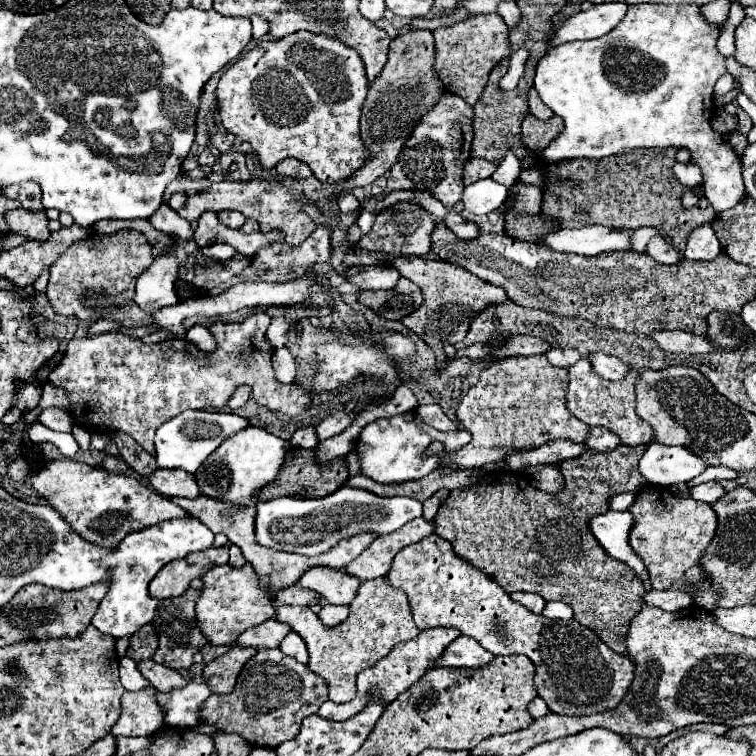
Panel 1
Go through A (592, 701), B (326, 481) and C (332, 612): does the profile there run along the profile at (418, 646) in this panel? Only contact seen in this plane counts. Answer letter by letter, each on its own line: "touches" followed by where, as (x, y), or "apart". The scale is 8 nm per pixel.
A: touches (443, 626)
B: apart
C: apart

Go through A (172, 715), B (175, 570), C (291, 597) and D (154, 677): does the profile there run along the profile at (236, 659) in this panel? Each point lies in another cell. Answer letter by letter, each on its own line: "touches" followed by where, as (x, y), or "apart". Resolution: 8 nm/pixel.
A: touches (207, 684)
B: apart
C: apart
D: apart

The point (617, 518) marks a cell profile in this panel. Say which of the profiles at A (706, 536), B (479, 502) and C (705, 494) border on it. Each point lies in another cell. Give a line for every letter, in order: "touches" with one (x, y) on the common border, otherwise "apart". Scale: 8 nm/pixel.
A: touches (632, 548)
B: touches (606, 550)
C: apart

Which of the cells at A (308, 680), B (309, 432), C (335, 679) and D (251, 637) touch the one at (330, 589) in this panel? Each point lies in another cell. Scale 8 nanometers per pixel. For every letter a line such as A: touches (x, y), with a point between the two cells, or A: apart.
A: apart
B: apart
C: touches (356, 594)
D: apart

